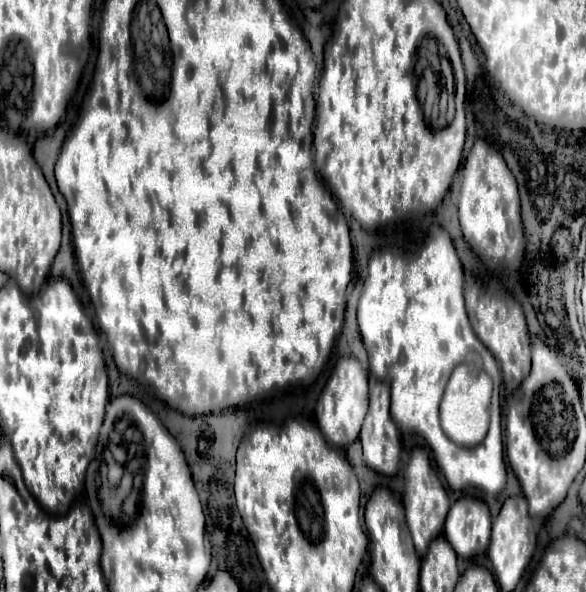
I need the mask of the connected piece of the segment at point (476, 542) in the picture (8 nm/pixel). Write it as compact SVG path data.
M459 498L445 520L445 540L463 560L487 552L491 514L487 504L477 498Z

